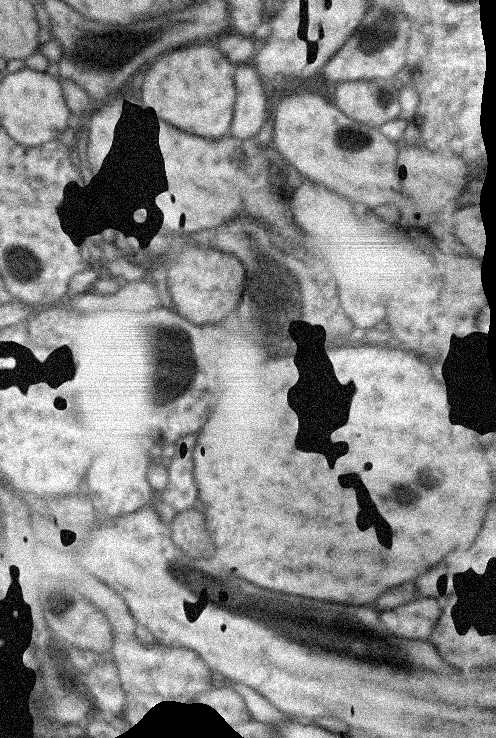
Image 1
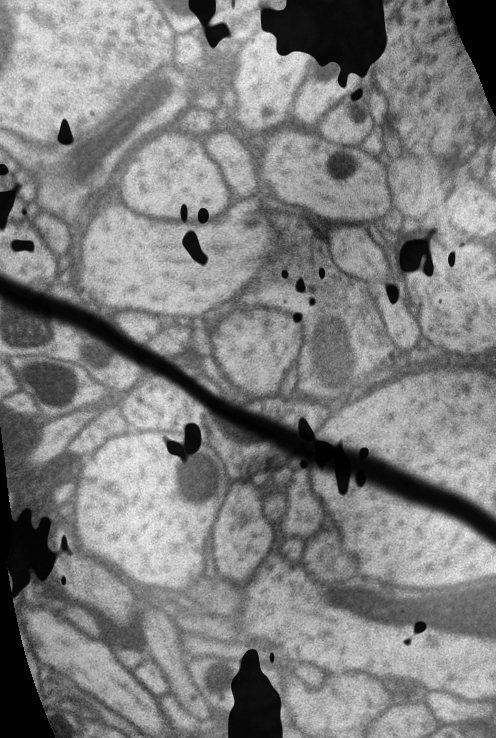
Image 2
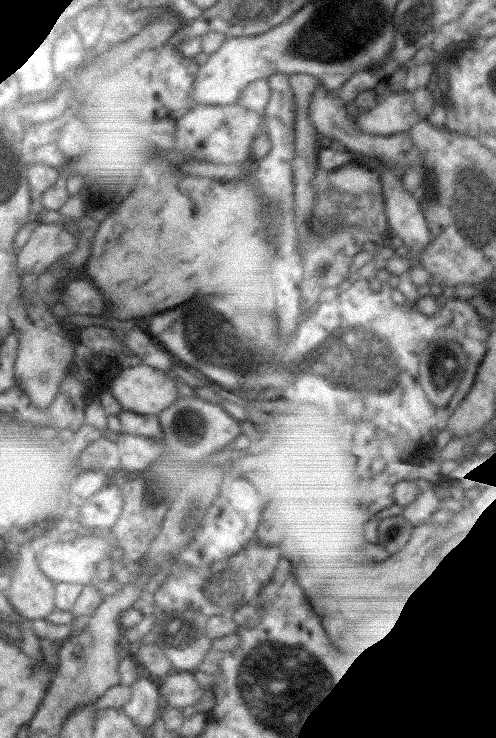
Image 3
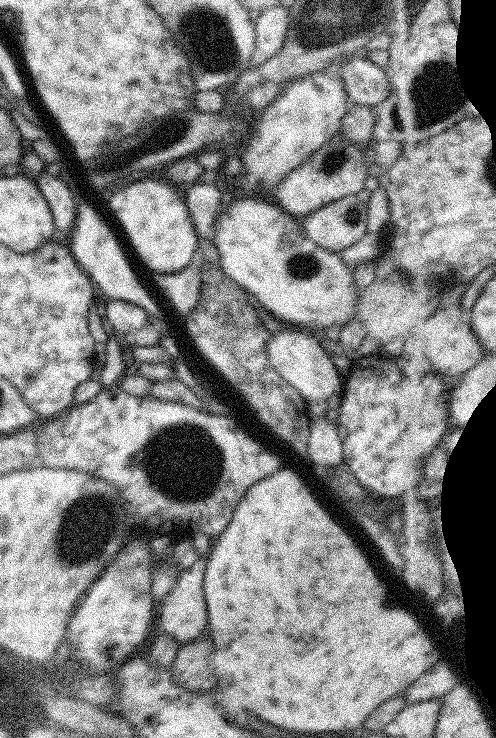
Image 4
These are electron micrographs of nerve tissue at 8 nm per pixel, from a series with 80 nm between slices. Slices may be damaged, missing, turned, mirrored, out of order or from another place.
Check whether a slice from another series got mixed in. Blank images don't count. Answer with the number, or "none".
3

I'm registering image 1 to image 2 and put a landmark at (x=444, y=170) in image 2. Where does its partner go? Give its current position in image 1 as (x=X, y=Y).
(x=460, y=186)

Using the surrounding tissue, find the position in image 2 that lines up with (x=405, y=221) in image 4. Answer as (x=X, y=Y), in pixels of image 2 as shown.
(x=399, y=108)

